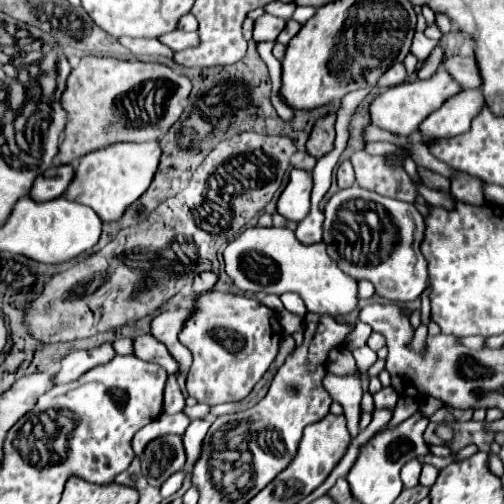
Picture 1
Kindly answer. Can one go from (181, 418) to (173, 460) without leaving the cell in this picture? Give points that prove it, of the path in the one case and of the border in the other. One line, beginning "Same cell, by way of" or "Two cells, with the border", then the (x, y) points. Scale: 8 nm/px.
Two cells, with the border (141, 456), (144, 453), (146, 446), (152, 440), (155, 440), (160, 436), (165, 436), (166, 434), (183, 435)

